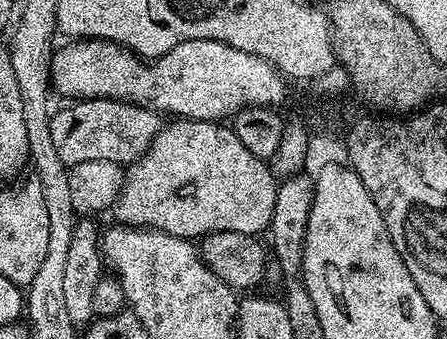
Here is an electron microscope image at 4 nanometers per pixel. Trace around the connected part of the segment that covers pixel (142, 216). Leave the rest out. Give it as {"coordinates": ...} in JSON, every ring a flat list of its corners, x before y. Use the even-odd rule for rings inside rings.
{"coordinates":[[173,119,169,125,162,128,161,133,153,140,153,146,146,151,139,160,134,161,131,168,125,175,125,186,115,202,117,209,116,220,120,224,130,226,134,229,158,229,164,233,170,233,176,237,186,239,200,239,206,237,209,233,218,233,219,231,235,231,236,233,252,233,261,235,268,230,269,224,273,222,273,212,275,211,275,199,277,198,277,189,279,186,278,179,273,178,274,170,268,169,266,162,262,158,251,155,243,143,233,134,232,128,228,124,218,123,215,121,191,121,188,119]]}

